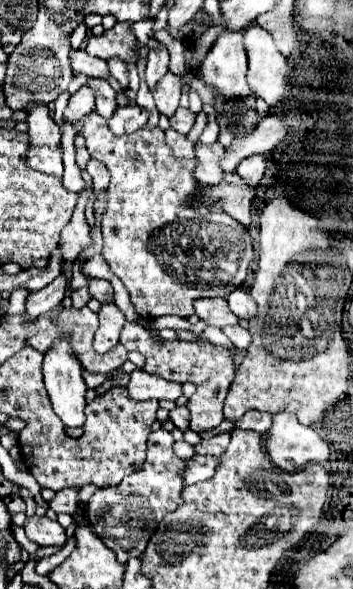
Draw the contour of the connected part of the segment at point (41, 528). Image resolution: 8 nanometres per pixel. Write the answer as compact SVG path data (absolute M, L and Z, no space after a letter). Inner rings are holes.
M34 516L26 520L24 530L26 530L26 536L40 546L62 548L66 544L66 530L56 520L50 520L48 516Z

